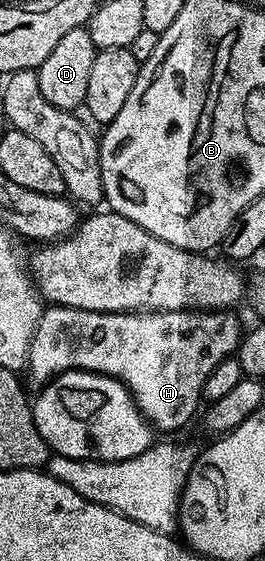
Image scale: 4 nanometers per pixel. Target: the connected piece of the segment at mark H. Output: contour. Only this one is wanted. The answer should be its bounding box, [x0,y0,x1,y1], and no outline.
[25,307,241,432]

